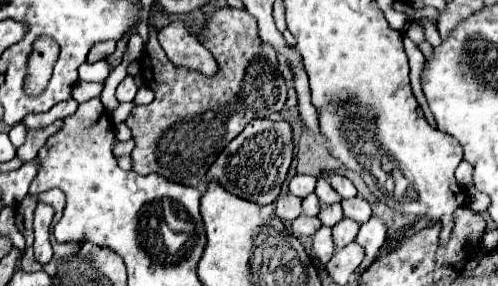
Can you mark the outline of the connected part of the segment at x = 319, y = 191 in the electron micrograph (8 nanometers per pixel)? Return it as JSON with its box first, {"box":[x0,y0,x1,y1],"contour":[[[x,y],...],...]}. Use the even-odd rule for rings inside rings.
{"box":[315,178,343,206],"contour":[[[319,178],[317,188],[315,188],[315,194],[319,196],[319,200],[321,200],[323,206],[329,206],[329,204],[335,204],[335,202],[341,202],[341,200],[343,200],[343,198],[333,190],[333,186],[329,184],[329,180],[325,180],[325,178]]]}

